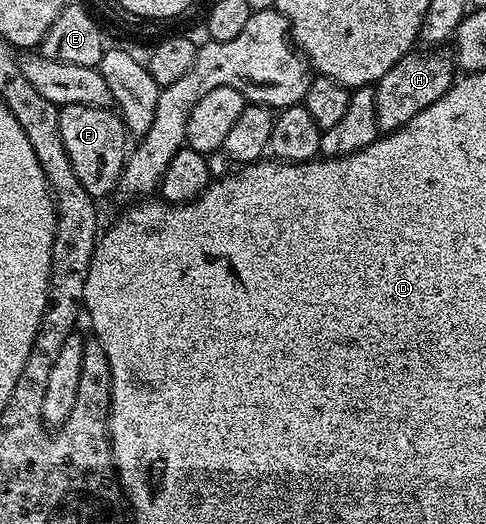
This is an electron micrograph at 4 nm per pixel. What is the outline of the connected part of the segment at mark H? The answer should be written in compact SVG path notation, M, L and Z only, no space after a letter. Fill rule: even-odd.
M411 50L373 85L376 94L376 122L379 133L394 132L403 128L420 110L428 110L432 102L439 100L447 90L454 85L456 79L456 65L449 55L442 50L430 50L425 56L419 50Z

